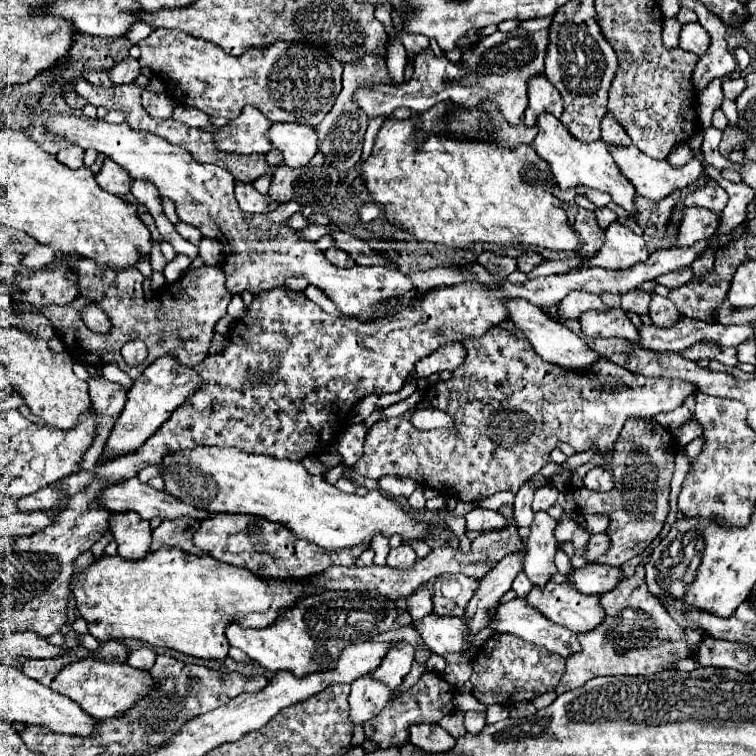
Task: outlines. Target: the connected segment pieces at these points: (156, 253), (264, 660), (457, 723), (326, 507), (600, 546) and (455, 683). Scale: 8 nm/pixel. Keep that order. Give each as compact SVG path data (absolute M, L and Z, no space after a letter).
M152 241L152 250L151 250L151 266L155 271L163 272L168 261L163 256L160 250L160 243L157 241Z
M321 592L299 600L295 608L283 612L265 630L243 630L239 624L227 628L229 644L241 648L251 660L259 662L267 670L287 670L297 678L333 670L341 652L349 644L359 644L375 634L383 634L393 628L399 612L393 600L379 592Z
M453 712L447 714L439 720L439 726L445 728L453 738L459 738L465 734L465 726L463 726L463 712Z
M193 448L193 452L175 452L173 456L165 456L163 464L159 466L163 470L165 480L165 492L171 496L177 496L179 500L185 500L185 504L195 506L199 510L207 512L227 512L227 514L253 514L259 518L265 518L269 522L277 522L285 528L289 528L297 538L313 542L325 550L343 550L353 546L371 546L373 538L377 534L383 536L401 536L403 544L411 544L413 540L425 542L429 540L429 524L415 522L401 502L395 498L389 498L381 494L379 490L371 490L365 496L357 494L345 494L337 490L335 486L329 486L323 476L311 476L301 462L293 460L277 460L273 456L265 454L247 454L235 448Z
M591 536L587 546L585 546L585 552L583 552L583 558L585 560L595 560L597 556L601 556L603 552L609 550L609 538L607 536Z
M447 663L442 675L448 684L453 687L460 688L469 680L472 674L472 666L470 663Z

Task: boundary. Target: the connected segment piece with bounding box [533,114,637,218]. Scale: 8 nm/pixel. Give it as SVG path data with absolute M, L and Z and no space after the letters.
M541 116L539 124L537 124L537 138L533 142L533 148L535 152L547 160L551 164L551 170L553 170L553 176L559 184L561 190L567 190L567 188L575 188L575 186L589 186L589 188L597 188L601 192L607 192L611 196L611 200L615 204L619 204L621 208L625 208L633 218L637 214L637 208L635 208L635 188L633 184L621 174L619 166L615 164L609 148L605 148L605 144L601 144L599 140L593 142L593 144L581 144L579 140L571 138L569 132L563 128L561 120L557 120L555 116Z

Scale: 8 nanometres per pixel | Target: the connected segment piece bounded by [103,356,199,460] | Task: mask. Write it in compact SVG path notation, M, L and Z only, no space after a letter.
M165 356L161 360L155 360L145 370L145 374L139 380L135 380L133 388L129 390L125 408L123 408L119 420L115 422L111 436L105 442L103 460L115 460L119 456L137 452L143 446L143 442L159 430L159 426L171 416L171 412L183 400L187 400L189 392L193 392L193 388L197 388L197 386L199 386L199 380L197 380L197 372L193 372L193 368L185 368L185 366L177 364L177 360L169 360Z

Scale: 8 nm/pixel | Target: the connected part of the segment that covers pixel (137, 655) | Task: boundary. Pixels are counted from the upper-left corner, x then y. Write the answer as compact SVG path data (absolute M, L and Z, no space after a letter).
M151 648L133 650L127 658L127 664L131 664L133 668L139 668L139 670L151 670L151 666L155 664L155 652Z

